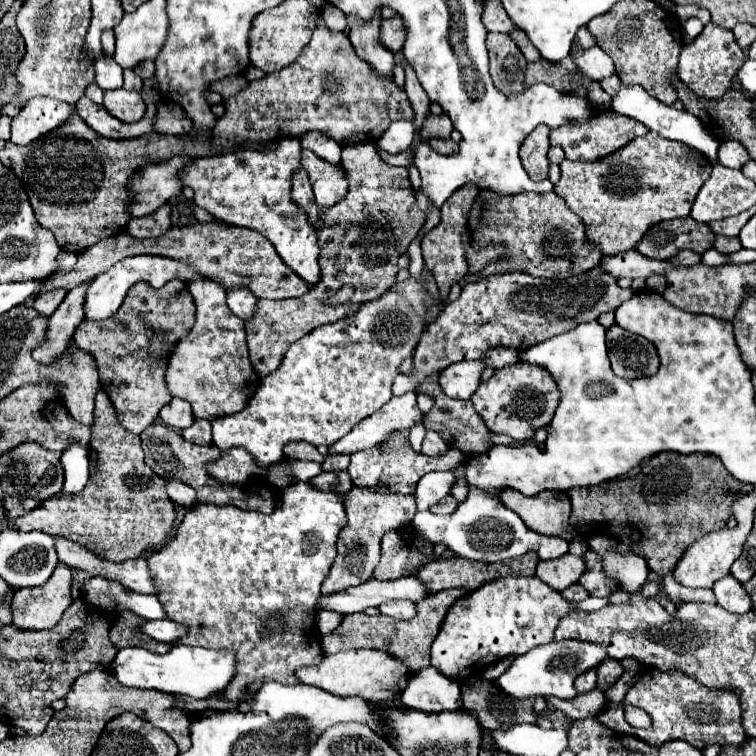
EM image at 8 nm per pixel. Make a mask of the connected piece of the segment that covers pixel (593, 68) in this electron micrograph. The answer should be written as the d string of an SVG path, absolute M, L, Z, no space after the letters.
M573 47L571 49L571 57L575 59L577 67L589 77L589 79L595 79L595 81L601 81L605 77L611 77L615 75L615 65L611 61L611 57L607 53L603 53L601 47L591 47L591 49L577 49Z

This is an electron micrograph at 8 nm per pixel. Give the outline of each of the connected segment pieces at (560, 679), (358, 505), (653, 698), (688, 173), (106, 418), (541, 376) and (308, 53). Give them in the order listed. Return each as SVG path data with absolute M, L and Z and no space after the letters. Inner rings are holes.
M551 641L547 645L533 647L525 655L519 655L513 665L495 681L495 685L517 699L531 697L559 697L573 699L573 681L577 675L585 673L591 667L597 667L607 659L603 647L587 641Z
M353 487L345 495L345 511L347 511L347 527L341 531L337 541L337 559L329 571L321 587L321 595L331 595L337 591L345 591L347 587L361 585L371 579L375 565L379 563L381 555L381 537L383 531L399 529L411 523L415 515L415 497L413 495L393 495L393 493L377 493L365 487Z
M653 667L645 669L643 675L639 677L639 681L627 691L623 705L603 709L597 715L597 719L603 725L607 725L609 729L617 731L617 733L635 735L635 737L639 737L639 739L643 739L645 743L651 743L651 745L661 745L661 743L671 741L671 739L683 739L683 741L691 743L697 749L705 749L709 745L721 745L721 747L723 745L741 745L747 739L747 735L743 731L743 725L741 725L741 705L739 705L739 699L737 699L735 693L731 693L731 691L711 691L705 685L699 685L691 677L681 675L677 671L665 671L665 673L661 673L659 669L653 669ZM627 703L633 705L633 707L639 707L639 709L647 711L651 715L651 719L653 719L653 725L649 729L635 729L635 727L631 727L625 721L625 717L623 717L623 705L627 705Z
M649 131L647 135L633 139L627 147L615 151L613 155L607 155L593 163L573 163L563 159L561 179L555 185L555 193L563 197L567 207L583 221L587 241L591 241L593 247L601 249L601 253L615 255L619 251L633 249L651 225L665 219L687 217L695 201L695 195L699 193L699 187L705 183L705 179L709 179L711 169L713 165L709 163L709 159L705 159L705 155L693 151L687 145L663 139L657 133Z
M103 389L95 395L93 439L89 441L89 481L77 495L57 493L37 509L19 519L9 519L21 531L43 531L71 539L107 561L137 559L145 549L163 547L171 539L175 525L175 505L169 501L165 481L143 461L139 435L129 433L117 421L115 409Z
M523 361L497 371L489 381L483 381L477 387L477 391L501 391L501 403L491 405L491 425L493 425L493 431L505 433L515 441L531 439L539 427L547 427L561 399L559 389L549 377L549 373L541 367L535 367Z
M323 19L321 23L317 23L311 43L301 51L295 63L291 63L289 67L277 73L269 73L265 79L251 81L247 89L243 89L239 95L231 99L225 99L223 105L227 111L213 129L213 147L219 153L225 153L239 145L247 145L255 141L279 141L283 137L301 137L313 129L329 135L343 147L365 143L365 139L367 143L375 143L393 121L399 121L399 119L413 121L413 109L407 103L405 89L397 87L393 79L381 79L373 71L373 67L369 67L369 63L365 63L363 59L357 59L357 53L349 43L349 37L345 33L329 31Z

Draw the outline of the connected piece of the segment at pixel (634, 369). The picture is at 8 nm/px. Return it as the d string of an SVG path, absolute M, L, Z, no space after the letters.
M619 325L607 329L607 349L617 377L649 377L659 369L659 357L653 343L641 335L621 329Z

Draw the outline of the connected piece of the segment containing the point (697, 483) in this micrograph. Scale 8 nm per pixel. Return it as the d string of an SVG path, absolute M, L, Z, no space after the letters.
M659 453L641 463L641 471L635 477L627 477L623 481L607 481L595 487L581 487L571 489L569 497L573 503L573 521L579 525L579 533L589 539L593 535L605 535L609 539L629 537L633 543L633 553L641 555L649 569L657 573L659 577L669 575L681 555L687 551L689 545L693 545L697 539L725 529L727 521L733 517L733 503L745 495L751 493L755 487L749 483L737 483L737 479L731 479L729 471L725 471L721 459L709 453L695 453L695 455L683 455L683 453Z

